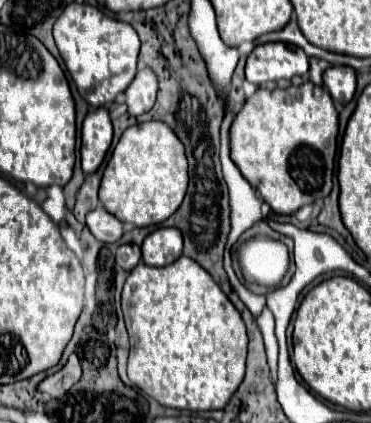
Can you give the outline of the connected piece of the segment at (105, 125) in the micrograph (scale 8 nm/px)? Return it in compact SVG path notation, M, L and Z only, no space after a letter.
M101 106L89 112L81 128L81 140L83 140L81 168L85 174L93 174L101 166L111 146L111 138L113 138L113 126L109 118L109 110Z

